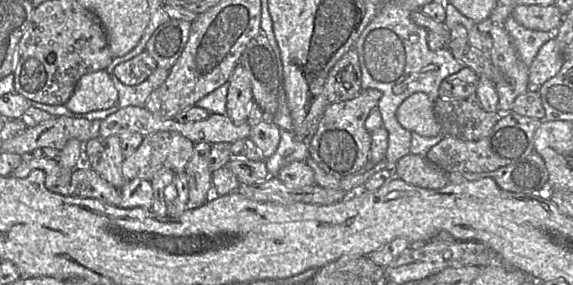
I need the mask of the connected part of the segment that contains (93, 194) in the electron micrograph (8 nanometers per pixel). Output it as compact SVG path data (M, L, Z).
M85 157L81 167L72 170L73 172L82 171L84 179L81 185L76 185L74 194L68 196L96 198L112 205L120 204L119 189L104 180L96 171L90 169L85 163Z

